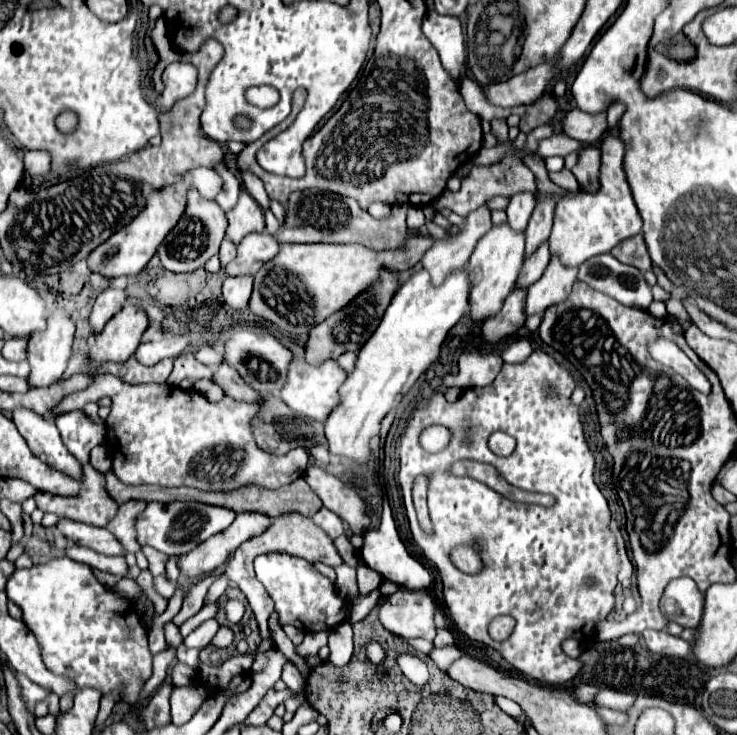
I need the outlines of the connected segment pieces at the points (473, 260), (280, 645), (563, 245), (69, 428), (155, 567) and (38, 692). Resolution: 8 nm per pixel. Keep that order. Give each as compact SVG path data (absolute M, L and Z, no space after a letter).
M507 223L491 227L491 231L487 231L479 239L479 243L467 263L467 273L471 279L469 315L471 315L473 323L483 323L483 321L491 319L491 315L495 315L495 311L499 311L499 307L503 305L505 297L513 291L519 271L523 267L523 259L525 259L523 249L525 249L525 235L513 231Z
M273 613L271 619L269 619L269 627L273 627L273 631L275 631L275 647L277 647L281 653L285 653L291 661L295 661L297 667L299 667L299 671L303 673L303 677L307 677L309 669L303 665L305 661L295 653L295 645L293 645L293 643L287 639L287 635L281 631L281 625L279 625L279 623L275 625L275 621L277 621L277 613Z
M609 135L601 143L601 187L597 193L579 191L575 197L563 197L555 205L553 231L549 237L551 255L559 257L565 267L579 267L587 259L611 251L623 239L629 239L641 231L641 215L629 191L629 183L623 171L623 143L617 135Z
M69 411L55 417L67 449L81 461L89 463L89 451L105 441L105 427L95 425L83 411Z
M141 547L141 551L145 553L147 561L149 561L149 571L157 577L157 575L165 575L165 563L167 563L167 555L163 555L161 551L155 551L153 547Z
M17 673L17 679L19 679L19 685L21 685L21 693L23 693L25 701L27 701L27 707L29 707L29 711L33 713L35 703L41 701L41 699L49 693L49 689L39 687L39 685L33 685L33 683L31 683L25 675L21 675L21 673Z

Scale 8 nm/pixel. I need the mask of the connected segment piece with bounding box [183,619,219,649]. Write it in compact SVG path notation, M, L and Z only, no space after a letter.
M209 619L209 621L201 623L195 631L191 631L191 633L185 637L185 641L183 641L183 643L185 643L187 647L203 649L203 647L207 647L207 643L213 639L213 635L217 633L217 629L219 629L217 619Z

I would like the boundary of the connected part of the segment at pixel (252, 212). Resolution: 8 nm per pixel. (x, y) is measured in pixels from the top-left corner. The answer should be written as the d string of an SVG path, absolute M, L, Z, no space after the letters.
M243 189L239 195L239 203L235 209L227 213L227 233L225 237L233 241L235 245L249 233L263 231L265 229L265 219L263 219L263 209L257 205L257 201Z

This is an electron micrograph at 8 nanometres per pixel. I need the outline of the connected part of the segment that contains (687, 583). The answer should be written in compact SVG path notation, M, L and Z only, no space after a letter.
M679 577L667 585L661 597L661 611L669 621L679 623L681 627L697 627L703 615L703 601L705 595L697 589L695 581Z

